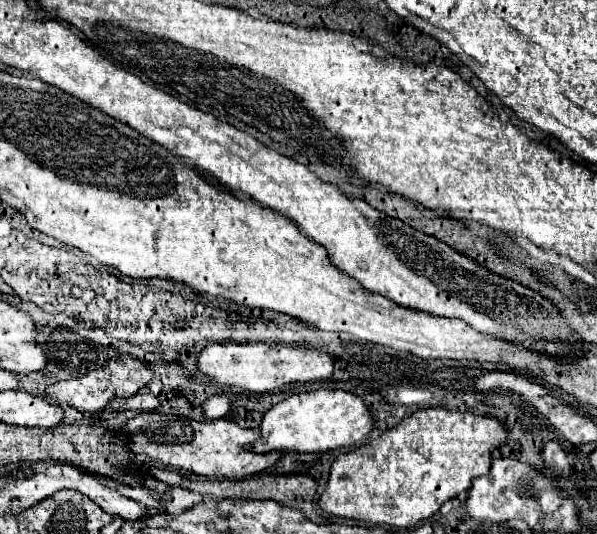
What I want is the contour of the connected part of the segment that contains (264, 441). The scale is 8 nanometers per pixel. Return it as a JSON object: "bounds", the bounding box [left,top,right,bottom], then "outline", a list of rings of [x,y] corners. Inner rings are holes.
{"bounds":[246,389,372,453],"outline":[[[318,389],[300,395],[292,395],[270,411],[266,411],[260,423],[260,439],[246,445],[248,451],[256,453],[320,453],[338,447],[348,447],[358,443],[372,429],[372,415],[360,397],[346,391]]]}

